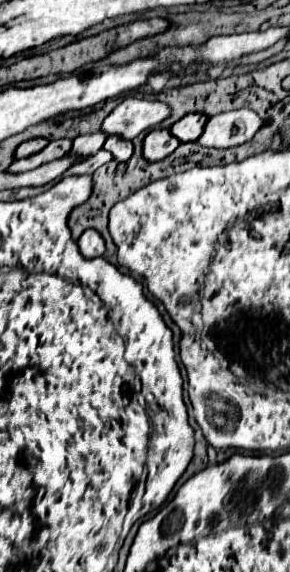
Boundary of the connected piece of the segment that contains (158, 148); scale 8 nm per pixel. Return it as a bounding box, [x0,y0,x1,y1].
[144,129,180,161]

